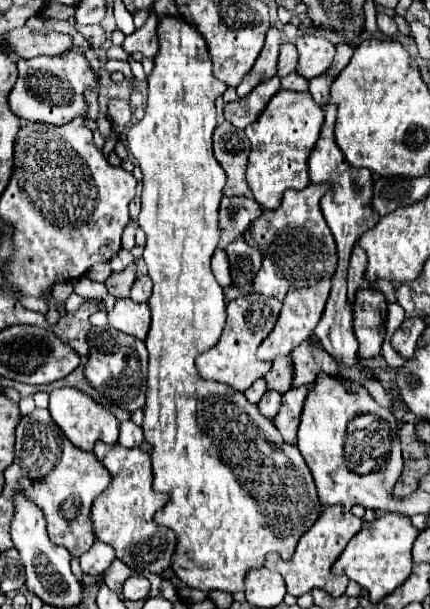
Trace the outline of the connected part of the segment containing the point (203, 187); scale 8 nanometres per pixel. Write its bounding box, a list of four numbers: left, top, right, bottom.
[125,16,321,592]

